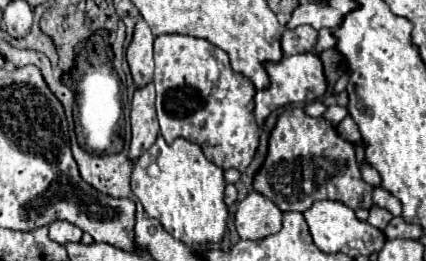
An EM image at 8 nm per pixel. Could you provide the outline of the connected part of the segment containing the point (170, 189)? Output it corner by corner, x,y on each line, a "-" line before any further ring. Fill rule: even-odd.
158,135
156,143
134,163
130,185
146,215
160,219
164,229
184,245
222,241
228,219
228,207
224,203
224,171
210,163
196,143
178,137
168,145
162,135

